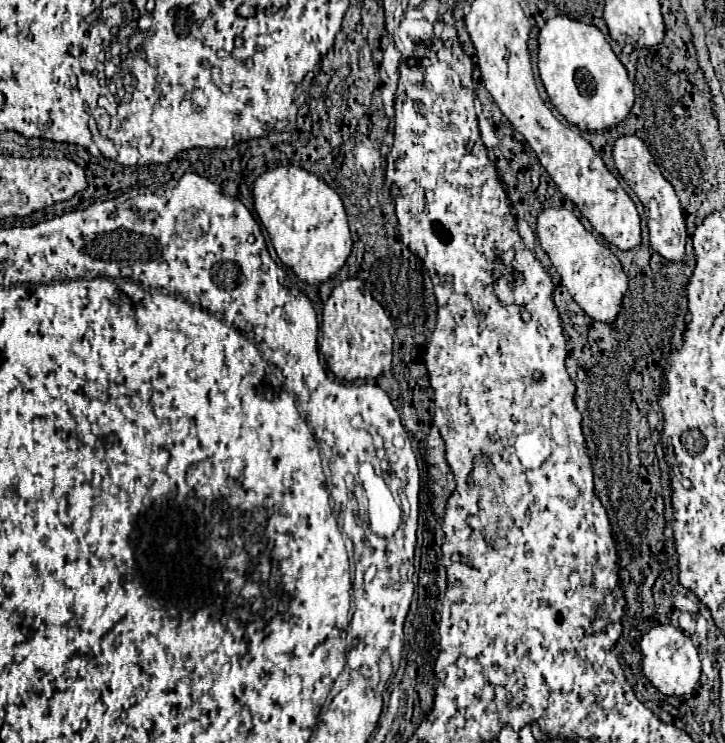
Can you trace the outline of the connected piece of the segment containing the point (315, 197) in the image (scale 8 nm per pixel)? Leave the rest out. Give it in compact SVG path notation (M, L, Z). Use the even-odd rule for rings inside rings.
M276 167L256 179L252 197L254 209L266 227L280 261L290 267L298 279L320 285L342 269L352 251L352 235L342 199L322 179L300 167Z

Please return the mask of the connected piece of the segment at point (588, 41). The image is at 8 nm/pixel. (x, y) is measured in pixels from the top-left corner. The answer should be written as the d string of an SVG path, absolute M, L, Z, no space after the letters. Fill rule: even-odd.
M566 15L548 19L538 35L538 69L552 107L580 131L606 131L616 127L630 115L630 109L636 99L634 83L630 81L626 67L614 55L610 43L606 41L606 37L598 27L568 19Z

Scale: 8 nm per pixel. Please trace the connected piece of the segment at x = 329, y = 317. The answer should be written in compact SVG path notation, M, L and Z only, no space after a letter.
M358 279L342 281L330 295L322 311L322 343L320 353L326 357L328 369L344 381L376 379L390 371L394 325L382 305L374 301L370 289Z

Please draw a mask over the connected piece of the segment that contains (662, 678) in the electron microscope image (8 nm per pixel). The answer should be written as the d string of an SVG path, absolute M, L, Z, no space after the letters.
M658 625L652 627L646 635L642 635L640 647L644 653L644 675L658 691L662 691L664 695L688 695L694 691L700 680L700 657L698 647L692 643L688 635L684 635L678 627Z

